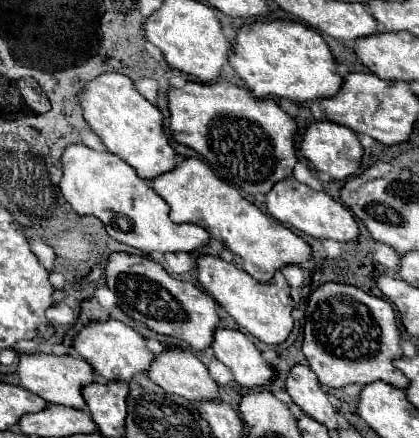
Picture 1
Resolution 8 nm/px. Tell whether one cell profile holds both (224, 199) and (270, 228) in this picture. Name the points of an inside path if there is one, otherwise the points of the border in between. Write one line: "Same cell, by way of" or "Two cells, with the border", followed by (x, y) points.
Same cell, by way of (238, 225), (269, 231)

